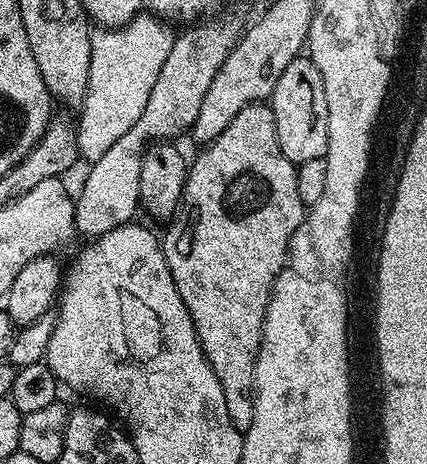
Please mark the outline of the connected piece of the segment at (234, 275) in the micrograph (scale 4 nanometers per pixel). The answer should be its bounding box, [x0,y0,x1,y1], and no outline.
[161,102,305,432]

